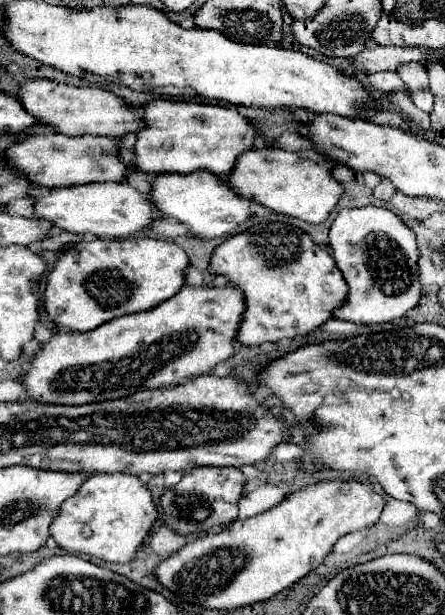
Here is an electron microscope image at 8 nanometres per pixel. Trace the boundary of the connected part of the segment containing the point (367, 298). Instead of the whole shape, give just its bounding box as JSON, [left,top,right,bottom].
[329,207,421,325]

